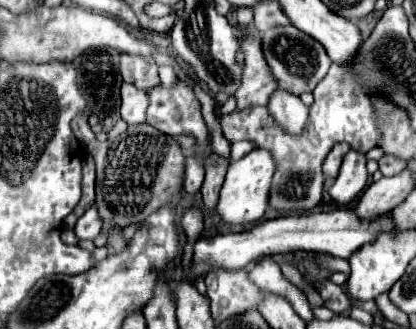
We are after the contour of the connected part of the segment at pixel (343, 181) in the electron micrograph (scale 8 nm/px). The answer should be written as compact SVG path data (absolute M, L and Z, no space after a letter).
M353 148L345 154L337 182L331 186L329 194L337 204L349 204L353 202L361 190L367 186L367 168L365 168L365 154L363 152L355 152Z

